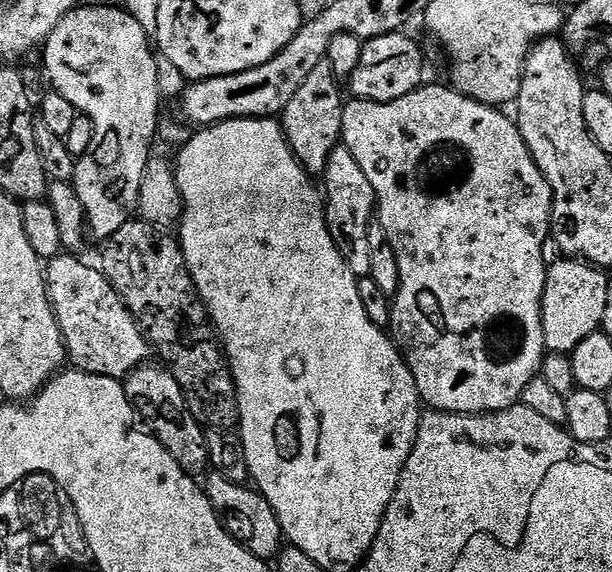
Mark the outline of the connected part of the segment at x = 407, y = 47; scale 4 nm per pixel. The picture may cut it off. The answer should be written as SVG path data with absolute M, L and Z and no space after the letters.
M408 32L388 33L365 42L363 55L359 59L359 67L347 79L356 100L375 103L391 103L409 95L424 82L425 57L421 49L408 37Z

